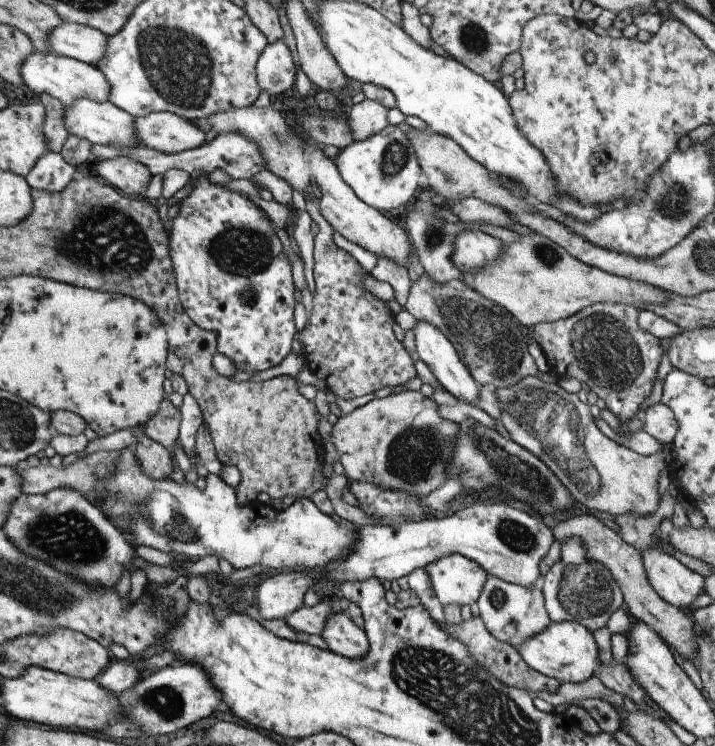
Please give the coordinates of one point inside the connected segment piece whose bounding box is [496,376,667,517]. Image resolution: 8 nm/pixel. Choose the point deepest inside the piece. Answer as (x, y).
(556, 425)

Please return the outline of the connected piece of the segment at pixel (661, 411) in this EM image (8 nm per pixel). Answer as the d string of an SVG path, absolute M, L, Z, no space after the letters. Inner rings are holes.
M659 401L650 403L642 412L644 431L663 445L674 442L678 434L678 420L671 408Z

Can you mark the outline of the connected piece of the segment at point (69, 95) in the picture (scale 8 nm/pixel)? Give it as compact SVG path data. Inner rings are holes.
M36 51L22 62L20 74L22 74L22 82L30 88L31 93L50 94L52 98L63 102L66 107L74 106L74 102L80 98L89 98L101 103L110 100L110 82L106 80L100 69L70 57Z

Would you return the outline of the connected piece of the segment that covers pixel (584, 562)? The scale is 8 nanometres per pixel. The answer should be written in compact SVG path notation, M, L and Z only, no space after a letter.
M570 538L561 545L560 558L540 580L546 610L554 623L577 622L592 632L606 628L612 614L624 608L624 598L610 570L586 558L586 546L580 538Z

